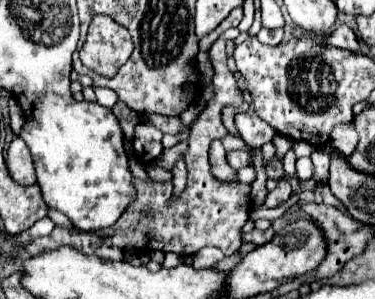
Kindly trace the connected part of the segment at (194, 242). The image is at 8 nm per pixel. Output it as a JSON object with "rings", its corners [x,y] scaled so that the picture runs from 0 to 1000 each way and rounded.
{"rings":[[[611,94],[600,100],[573,147],[557,167],[557,194],[573,227],[568,254],[568,288],[573,288],[573,328],[552,348],[552,361],[531,381],[531,401],[515,415],[509,448],[504,448],[504,495],[493,508],[499,528],[499,622],[477,649],[472,669],[461,669],[461,615],[456,609],[387,609],[387,602],[355,602],[355,622],[365,629],[365,662],[355,669],[355,689],[323,716],[323,729],[291,756],[291,769],[179,769],[163,756],[147,756],[147,769],[131,789],[109,789],[83,803],[61,836],[83,856],[109,849],[115,836],[147,836],[157,823],[195,823],[227,849],[259,849],[275,863],[296,863],[296,829],[317,836],[317,856],[339,863],[349,849],[376,849],[376,843],[461,843],[461,849],[499,849],[504,856],[531,843],[547,823],[579,823],[595,836],[600,856],[616,856],[637,836],[643,823],[643,763],[664,736],[659,722],[659,682],[669,696],[669,622],[659,615],[621,615],[621,622],[595,622],[579,609],[563,575],[557,575],[557,482],[573,462],[595,462],[605,435],[589,415],[589,361],[600,348],[611,355],[643,355],[648,321],[632,288],[632,268],[621,261],[621,241],[605,221],[605,181],[600,154],[611,134],[632,127],[637,100]]]}

